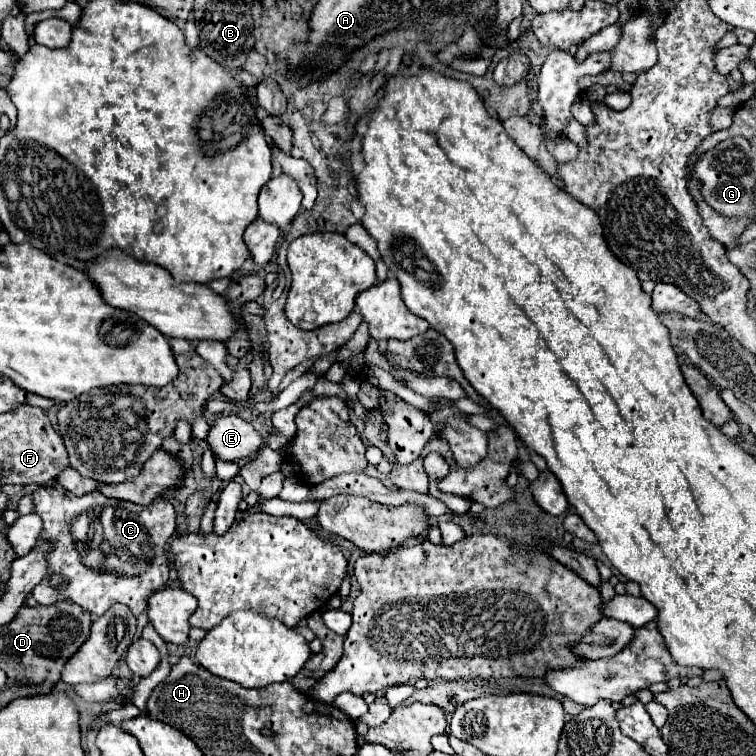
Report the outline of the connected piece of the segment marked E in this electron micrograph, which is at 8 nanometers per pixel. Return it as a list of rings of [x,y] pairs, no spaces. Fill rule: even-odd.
[[[238,415],[216,417],[210,423],[206,443],[220,461],[240,461],[254,457],[264,445],[256,429]]]

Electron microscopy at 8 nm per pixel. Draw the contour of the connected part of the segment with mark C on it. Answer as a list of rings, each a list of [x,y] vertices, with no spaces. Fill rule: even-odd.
[[[54,485],[50,489],[38,489],[34,493],[34,511],[42,517],[44,529],[40,533],[42,539],[50,539],[56,543],[56,549],[48,555],[48,575],[50,573],[62,573],[64,579],[68,581],[68,587],[64,591],[58,591],[58,587],[48,585],[48,577],[38,583],[32,589],[32,597],[40,605],[52,605],[60,599],[72,599],[78,603],[84,611],[100,617],[112,603],[124,603],[132,609],[134,615],[140,615],[146,605],[148,597],[154,595],[164,583],[168,581],[168,557],[166,557],[166,541],[172,537],[176,531],[176,511],[170,499],[166,497],[156,497],[150,505],[136,505],[130,501],[120,501],[120,499],[110,499],[96,493],[76,497],[70,491],[64,491],[60,485]],[[82,517],[82,535],[76,531],[76,521]]]

